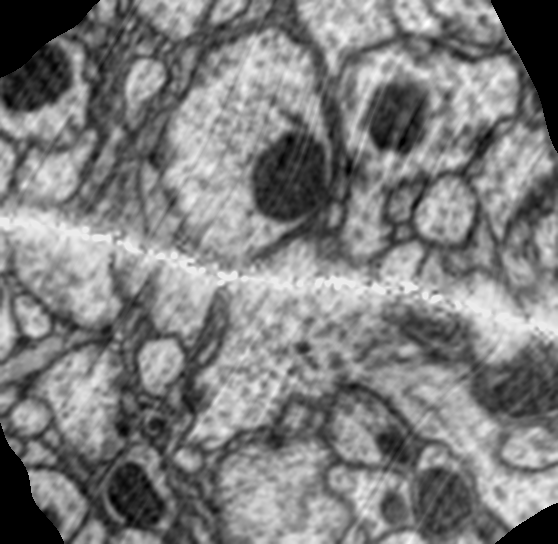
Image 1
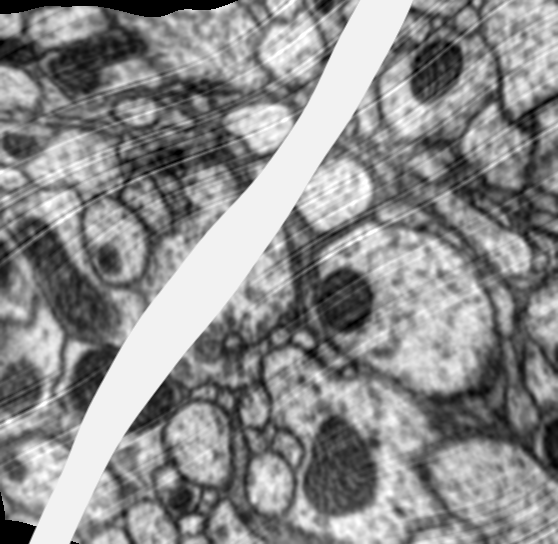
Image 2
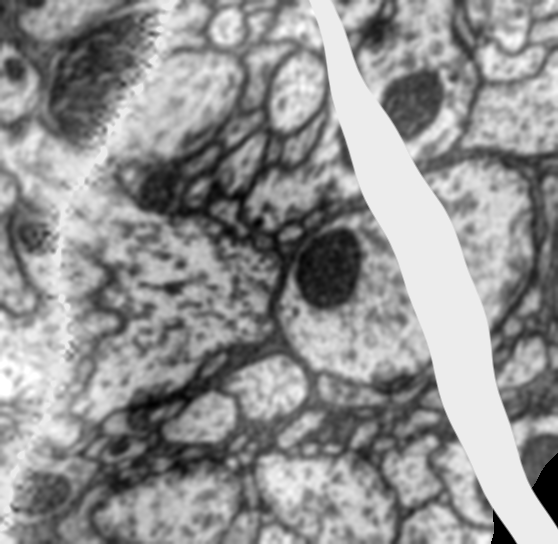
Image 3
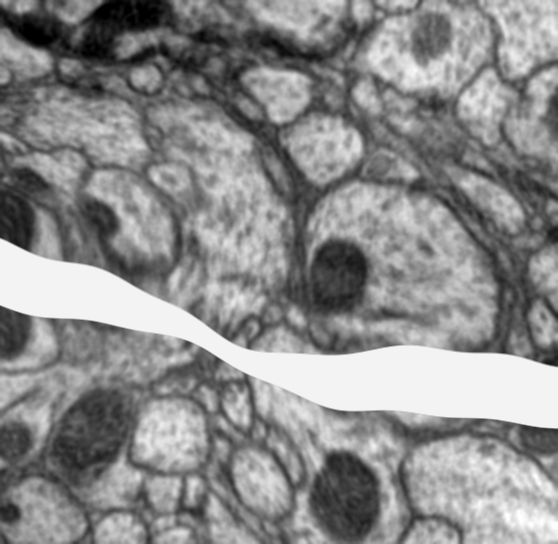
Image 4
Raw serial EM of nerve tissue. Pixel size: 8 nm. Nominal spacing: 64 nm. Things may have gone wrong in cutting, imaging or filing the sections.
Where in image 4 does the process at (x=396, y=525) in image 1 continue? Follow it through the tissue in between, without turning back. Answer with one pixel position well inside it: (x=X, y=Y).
(x=46, y=174)

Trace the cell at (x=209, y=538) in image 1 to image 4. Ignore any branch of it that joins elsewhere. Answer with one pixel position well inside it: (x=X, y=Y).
(x=70, y=67)

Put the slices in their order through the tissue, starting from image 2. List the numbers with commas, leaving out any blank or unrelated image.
2, 4, 3, 1

